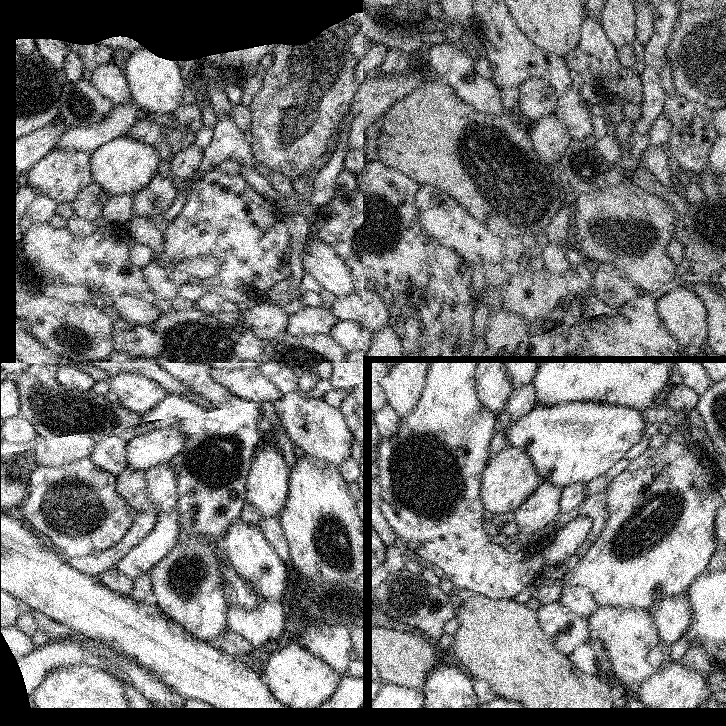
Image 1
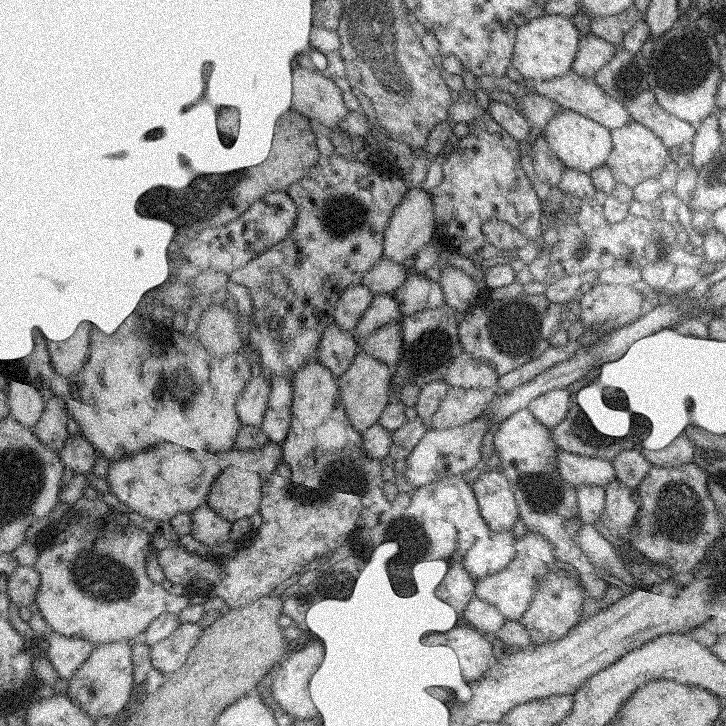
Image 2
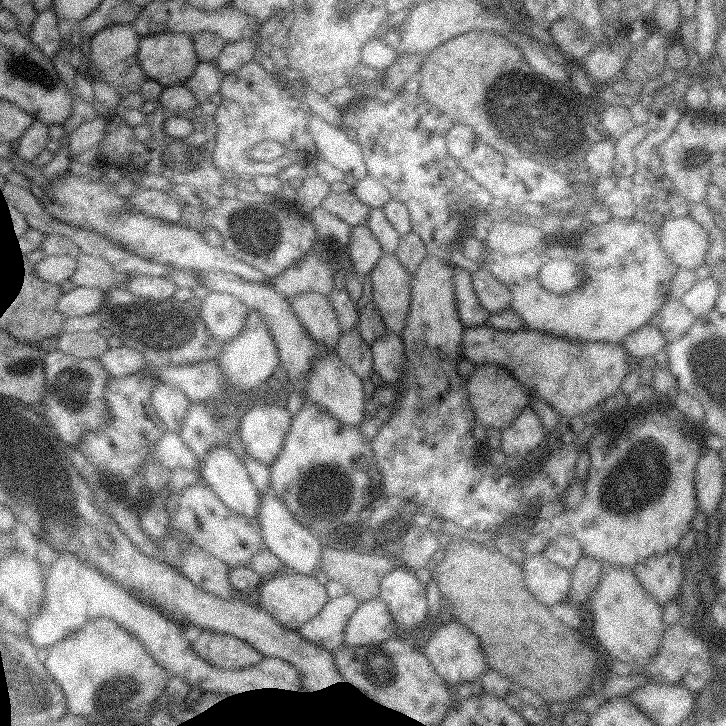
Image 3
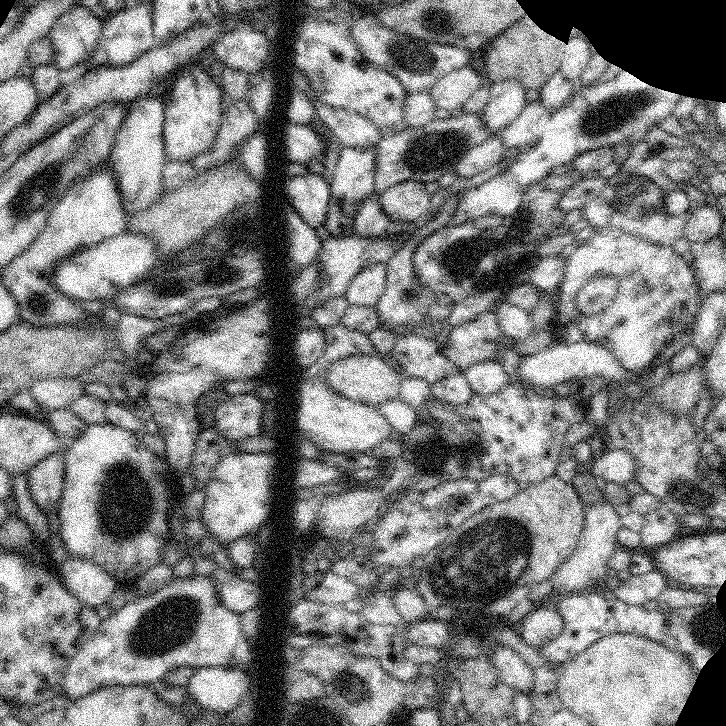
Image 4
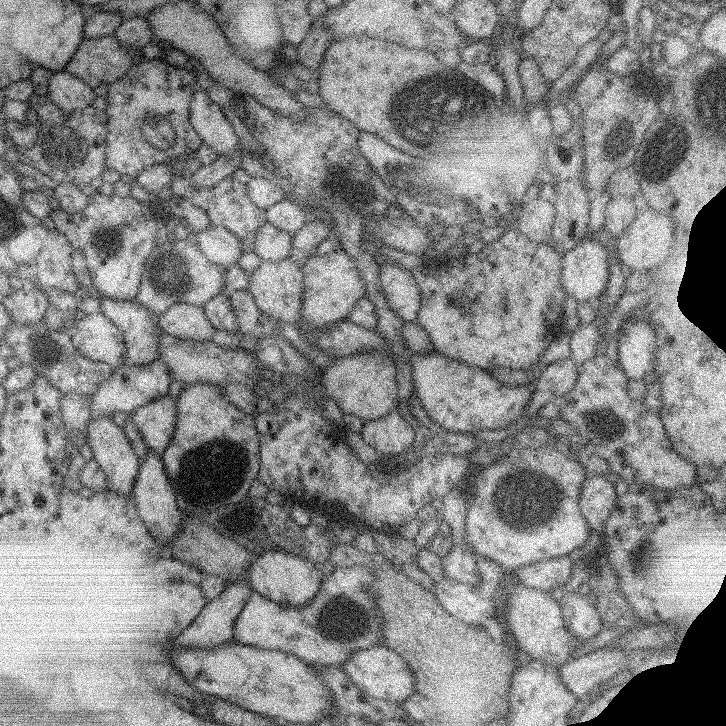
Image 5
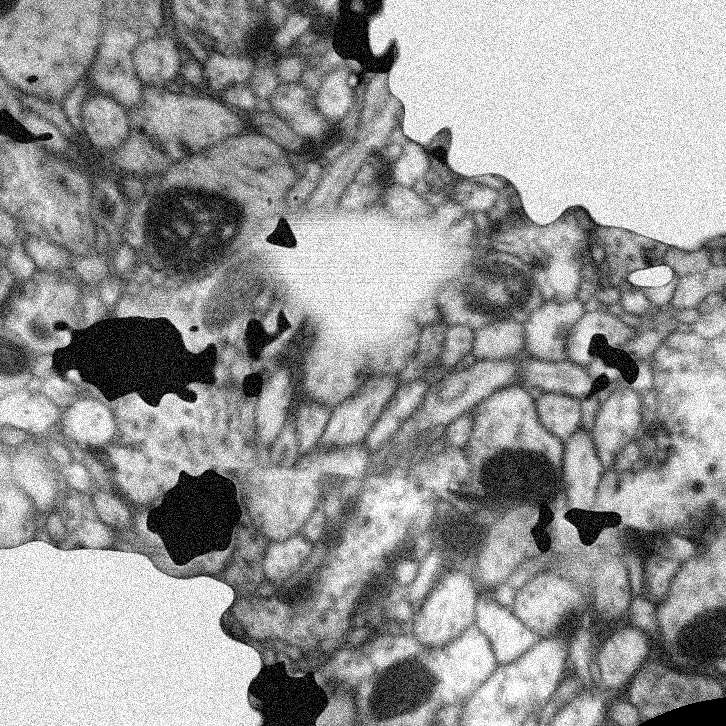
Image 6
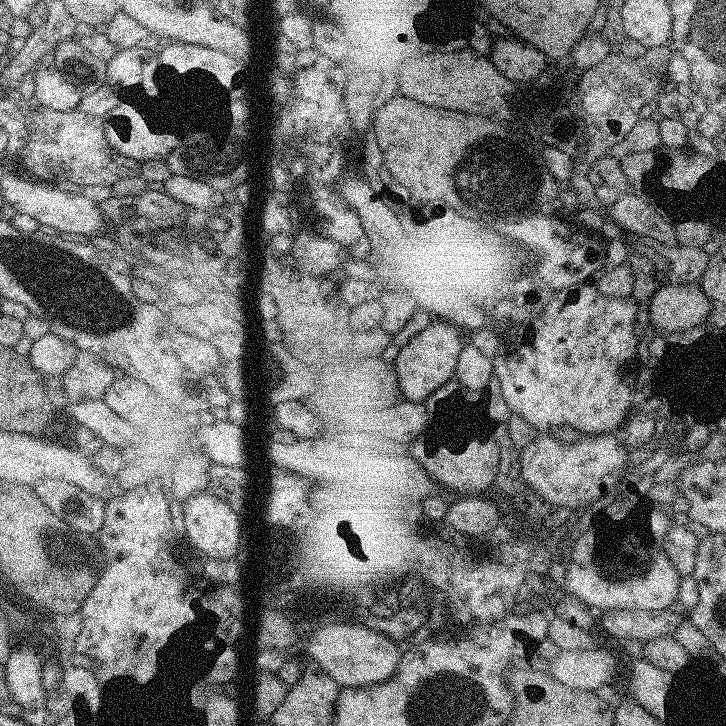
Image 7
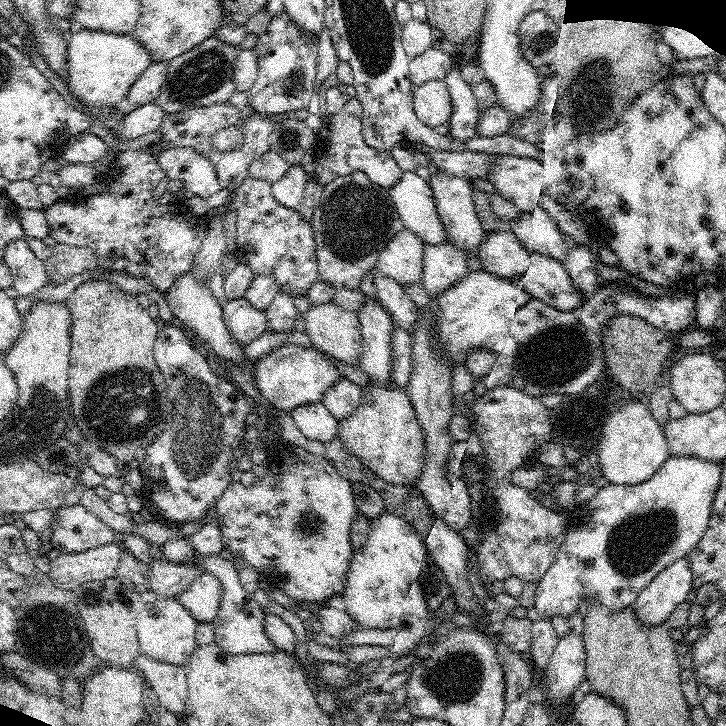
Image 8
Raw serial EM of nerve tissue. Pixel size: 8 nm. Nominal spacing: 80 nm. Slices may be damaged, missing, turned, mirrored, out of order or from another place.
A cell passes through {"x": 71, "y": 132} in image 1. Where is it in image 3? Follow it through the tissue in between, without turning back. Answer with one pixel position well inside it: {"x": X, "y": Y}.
{"x": 162, "y": 15}

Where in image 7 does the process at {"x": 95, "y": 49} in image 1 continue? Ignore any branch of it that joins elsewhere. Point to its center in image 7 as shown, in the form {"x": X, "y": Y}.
{"x": 128, "y": 35}

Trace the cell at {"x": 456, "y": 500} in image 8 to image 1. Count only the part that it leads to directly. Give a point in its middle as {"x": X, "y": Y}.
{"x": 538, "y": 512}

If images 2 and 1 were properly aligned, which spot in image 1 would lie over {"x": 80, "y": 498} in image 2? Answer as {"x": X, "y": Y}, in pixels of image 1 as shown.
{"x": 680, "y": 435}

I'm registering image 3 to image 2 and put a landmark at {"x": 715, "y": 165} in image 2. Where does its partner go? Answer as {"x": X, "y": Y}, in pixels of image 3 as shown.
{"x": 39, "y": 67}

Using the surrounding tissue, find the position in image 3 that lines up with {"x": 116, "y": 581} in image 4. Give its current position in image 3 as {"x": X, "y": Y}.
{"x": 702, "y": 445}

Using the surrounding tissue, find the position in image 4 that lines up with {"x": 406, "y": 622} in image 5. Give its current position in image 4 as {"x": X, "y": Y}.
{"x": 35, "y": 350}

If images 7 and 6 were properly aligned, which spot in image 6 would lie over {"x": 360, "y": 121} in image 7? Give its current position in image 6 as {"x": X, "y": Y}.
{"x": 286, "y": 139}

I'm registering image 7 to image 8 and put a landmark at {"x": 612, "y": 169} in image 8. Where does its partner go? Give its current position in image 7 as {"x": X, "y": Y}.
{"x": 144, "y": 588}

